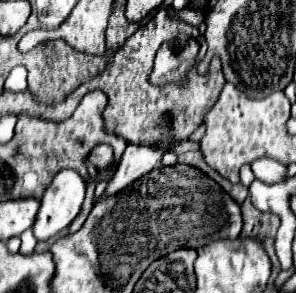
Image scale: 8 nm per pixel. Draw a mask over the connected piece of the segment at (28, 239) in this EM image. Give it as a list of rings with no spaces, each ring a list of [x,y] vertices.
[[[25,230],[19,238],[21,238],[21,250],[19,250],[19,252],[21,252],[21,254],[31,254],[33,248],[35,248],[35,244],[37,244],[33,232],[31,232],[31,230]]]

